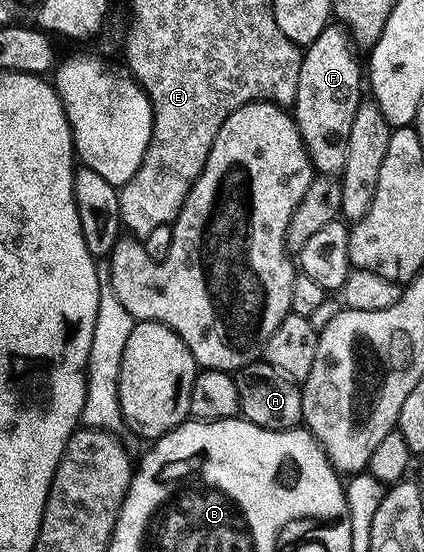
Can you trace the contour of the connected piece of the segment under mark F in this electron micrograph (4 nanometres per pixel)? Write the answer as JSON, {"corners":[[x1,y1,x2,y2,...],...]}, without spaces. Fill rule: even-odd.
{"corners":[[330,23,325,26,323,31,319,31,319,39,315,39,310,45,304,46,301,54,301,66,299,67,299,91,295,95,295,99,292,103,291,113,297,122,297,130,300,131,302,137,305,138,305,147,309,150,309,157,313,160,314,166,322,174,325,175,337,175,345,167,345,160,347,159,347,135,351,135,351,119,355,115,355,111,361,106,363,100,363,65,357,62,354,46,351,44,351,38,349,36,348,29,340,23]]}

